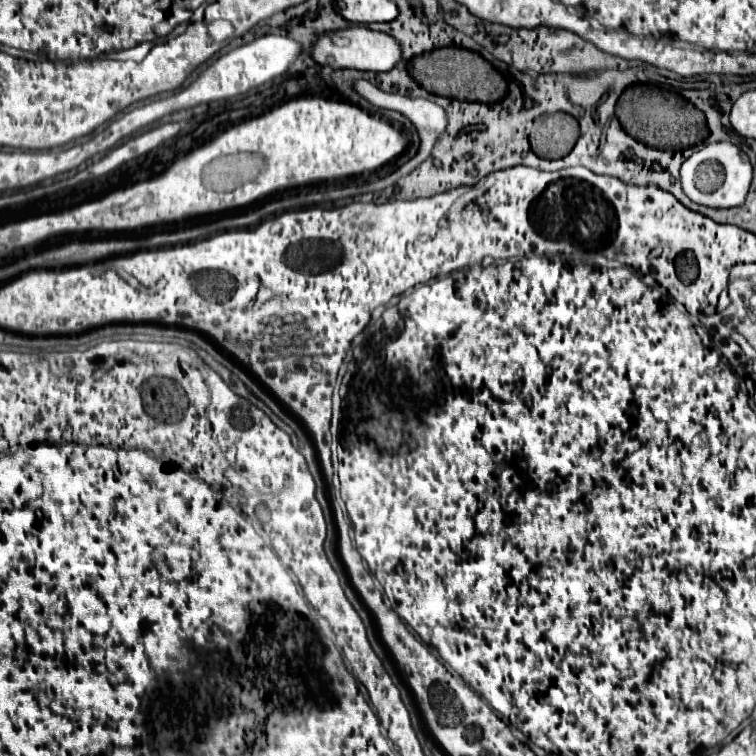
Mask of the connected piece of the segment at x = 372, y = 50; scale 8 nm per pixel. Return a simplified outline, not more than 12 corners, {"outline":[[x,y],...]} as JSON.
{"outline":[[352,25],[324,33],[312,59],[332,69],[388,71],[400,45]]}

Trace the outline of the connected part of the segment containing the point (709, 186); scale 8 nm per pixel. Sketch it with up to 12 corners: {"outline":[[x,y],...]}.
{"outline":[[710,143],[680,169],[696,205],[738,207],[752,165],[734,143]]}

